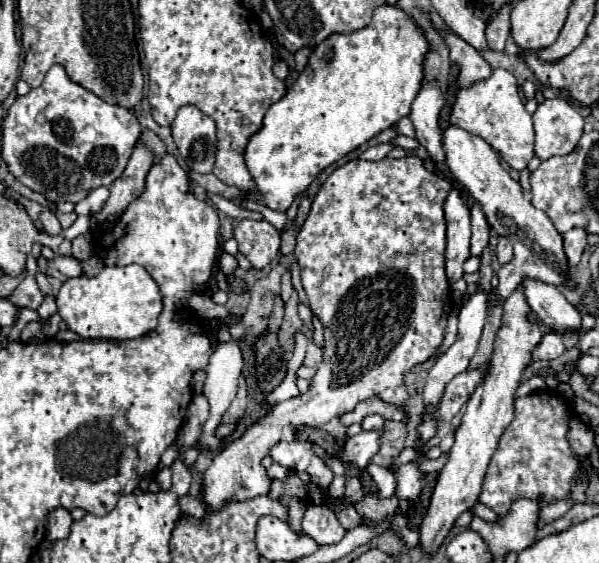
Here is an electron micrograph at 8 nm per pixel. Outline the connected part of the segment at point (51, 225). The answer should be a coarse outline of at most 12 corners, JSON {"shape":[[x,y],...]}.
{"shape":[[42,212],[42,228],[46,234],[56,236],[62,232],[54,212]]}

